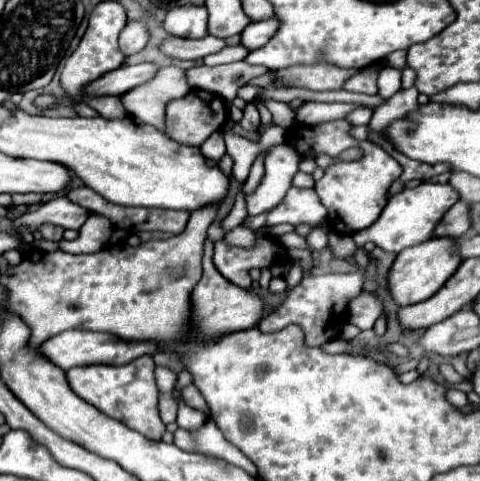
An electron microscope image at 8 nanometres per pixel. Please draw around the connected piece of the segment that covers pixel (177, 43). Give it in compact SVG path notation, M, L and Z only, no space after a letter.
M206 36L200 40L184 40L184 38L168 38L162 42L162 52L172 56L172 58L180 58L180 60L202 60L208 54L220 52L224 50L228 44L226 40L214 38L214 36Z

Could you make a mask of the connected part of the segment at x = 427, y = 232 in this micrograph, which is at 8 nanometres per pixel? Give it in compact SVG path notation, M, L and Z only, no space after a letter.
M422 182L420 186L412 188L412 190L402 190L398 194L394 194L384 212L380 214L380 218L368 226L366 230L356 232L352 238L358 246L364 246L366 242L374 242L378 248L386 250L386 252L402 252L404 248L422 244L424 240L432 238L432 232L436 228L436 224L444 218L444 214L460 200L460 194L450 186L450 184L434 184L434 182Z

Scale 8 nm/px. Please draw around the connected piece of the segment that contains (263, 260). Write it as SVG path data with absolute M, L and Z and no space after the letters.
M264 228L256 230L256 244L252 248L230 246L224 240L218 240L214 246L214 264L218 272L240 288L250 288L252 268L264 270L286 260L286 248L276 236L266 234Z

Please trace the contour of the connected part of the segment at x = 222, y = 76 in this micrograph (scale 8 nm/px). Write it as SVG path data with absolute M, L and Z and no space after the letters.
M232 62L224 66L198 66L188 70L190 88L210 90L222 96L226 102L236 98L236 90L248 84L252 78L268 72L264 66L250 66L248 62Z

